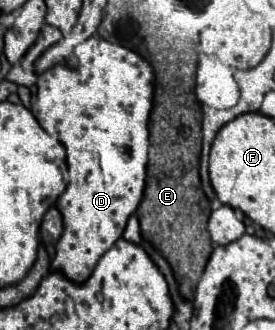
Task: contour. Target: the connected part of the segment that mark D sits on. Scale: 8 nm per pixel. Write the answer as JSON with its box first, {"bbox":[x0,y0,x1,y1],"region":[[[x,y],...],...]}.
{"bbox":[32,36,154,284],"region":[[[92,36],[74,48],[68,64],[54,66],[40,74],[36,88],[38,94],[32,114],[50,136],[62,140],[70,174],[70,182],[56,202],[66,228],[56,242],[56,256],[50,270],[62,272],[74,284],[84,284],[98,260],[118,242],[118,238],[122,238],[128,218],[136,212],[142,200],[150,147],[148,114],[153,106],[154,72],[136,52],[100,36]]]}

